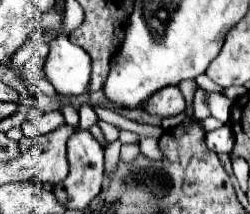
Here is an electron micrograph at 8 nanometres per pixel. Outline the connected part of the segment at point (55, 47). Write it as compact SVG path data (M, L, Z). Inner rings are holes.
M67 35L57 37L49 43L45 73L59 95L87 93L91 57L81 47L73 45Z

